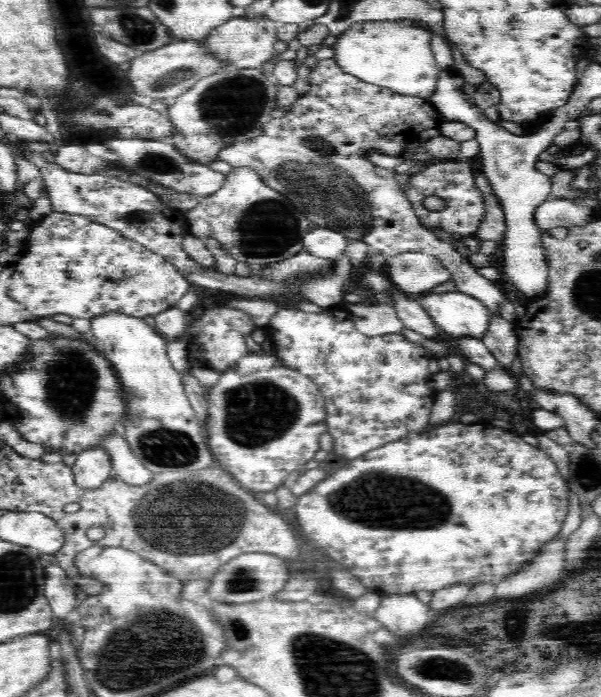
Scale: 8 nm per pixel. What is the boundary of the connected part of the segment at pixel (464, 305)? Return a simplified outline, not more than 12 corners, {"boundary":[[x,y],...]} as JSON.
{"boundary":[[460,291],[418,297],[448,335],[480,337],[491,314]]}

